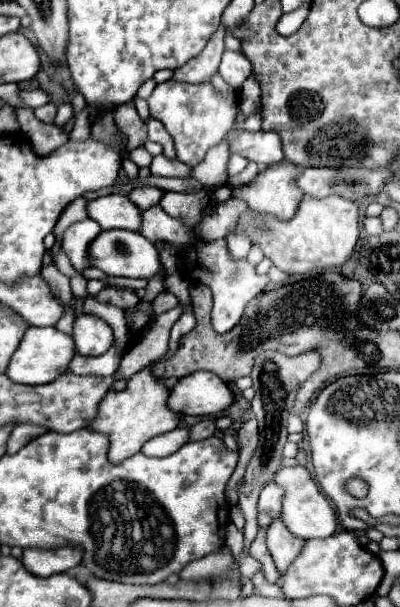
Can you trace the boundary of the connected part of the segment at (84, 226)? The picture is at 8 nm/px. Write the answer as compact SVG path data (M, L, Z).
M83 219L83 221L69 225L63 235L63 249L79 273L89 267L87 247L95 239L95 235L99 235L99 231L101 231L99 223L91 219Z

